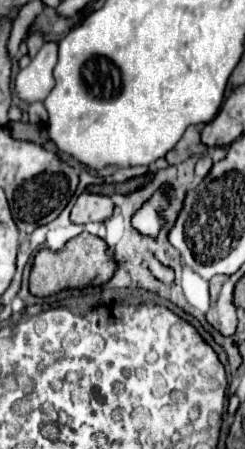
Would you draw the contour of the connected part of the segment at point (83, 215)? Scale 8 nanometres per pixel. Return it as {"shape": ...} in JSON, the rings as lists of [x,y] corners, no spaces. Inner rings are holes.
{"shape":[[[80,194],[76,198],[76,204],[72,206],[70,220],[74,224],[86,224],[86,222],[104,222],[112,216],[114,204],[108,196],[100,194]]]}

